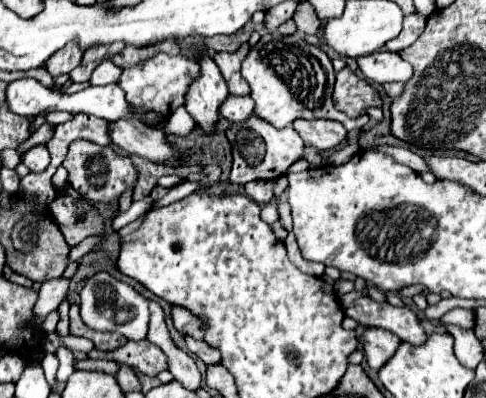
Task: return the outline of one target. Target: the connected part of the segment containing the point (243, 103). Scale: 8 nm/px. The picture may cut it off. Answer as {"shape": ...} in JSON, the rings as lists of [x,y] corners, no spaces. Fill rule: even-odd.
{"shape":[[[230,94],[222,104],[220,104],[220,114],[232,122],[240,122],[248,116],[252,116],[254,100],[250,96],[234,96]]]}

